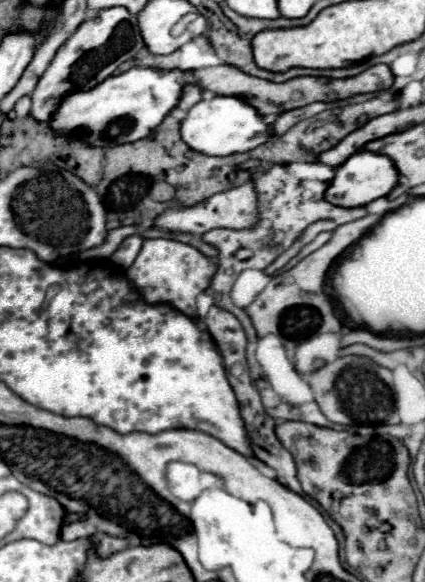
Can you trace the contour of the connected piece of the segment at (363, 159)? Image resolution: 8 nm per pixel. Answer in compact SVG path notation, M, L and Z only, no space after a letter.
M361 150L361 152L355 152L353 156L349 156L347 162L343 162L341 166L335 168L335 178L333 178L333 182L329 182L329 186L325 190L325 200L331 202L333 206L341 206L341 208L359 208L381 196L387 196L397 186L397 180L399 180L399 174L397 174L393 162L389 162L389 158Z

